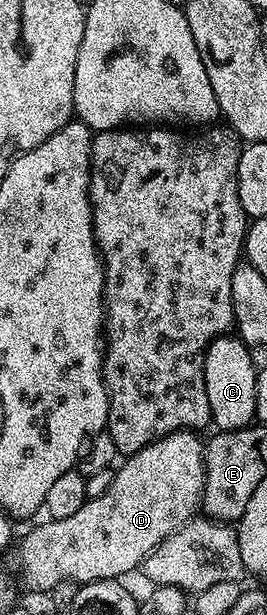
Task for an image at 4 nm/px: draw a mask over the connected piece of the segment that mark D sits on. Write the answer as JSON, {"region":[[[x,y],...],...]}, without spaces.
{"region":[[[184,430],[154,440],[149,446],[126,457],[123,465],[118,465],[113,482],[109,482],[109,490],[105,490],[101,498],[87,499],[81,510],[69,514],[69,518],[47,518],[44,524],[37,525],[19,544],[19,572],[23,575],[24,586],[35,592],[47,592],[66,580],[82,586],[95,580],[119,580],[126,572],[135,572],[154,548],[200,511],[205,444],[195,436],[198,435],[194,431]]]}

